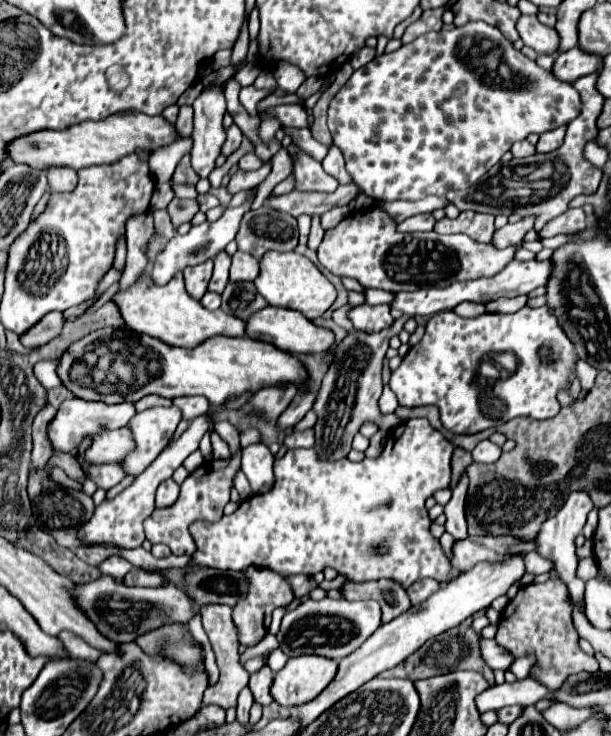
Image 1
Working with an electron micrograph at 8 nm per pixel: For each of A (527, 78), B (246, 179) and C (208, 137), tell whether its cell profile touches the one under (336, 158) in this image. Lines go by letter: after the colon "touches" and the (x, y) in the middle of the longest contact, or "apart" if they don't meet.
A: touches (344, 160)
B: apart
C: apart

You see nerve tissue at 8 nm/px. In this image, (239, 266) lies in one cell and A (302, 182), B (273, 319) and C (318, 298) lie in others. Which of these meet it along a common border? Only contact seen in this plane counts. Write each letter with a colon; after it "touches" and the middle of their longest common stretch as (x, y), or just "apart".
A: apart
B: apart
C: touches (259, 270)

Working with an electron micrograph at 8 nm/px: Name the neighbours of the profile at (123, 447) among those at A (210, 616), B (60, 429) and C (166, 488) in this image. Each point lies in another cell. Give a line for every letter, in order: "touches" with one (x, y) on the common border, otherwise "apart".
A: apart
B: touches (109, 430)
C: apart

